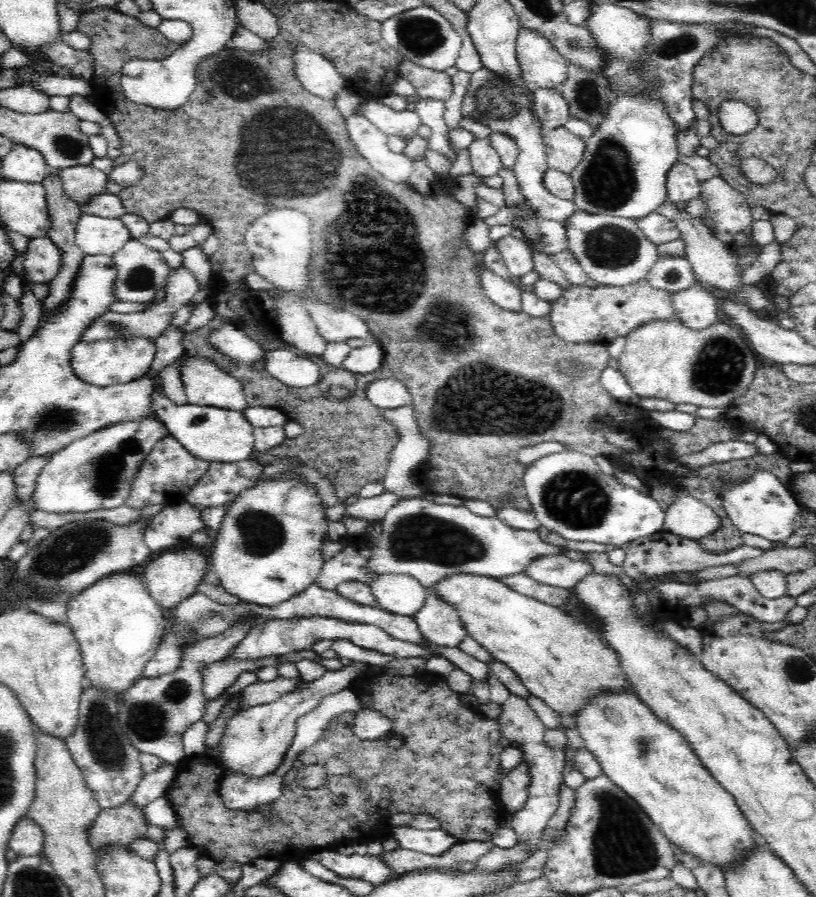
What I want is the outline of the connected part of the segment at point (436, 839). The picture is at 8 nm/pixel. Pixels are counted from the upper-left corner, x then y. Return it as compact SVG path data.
M401 825L392 828L391 836L398 841L400 848L432 856L442 856L457 843L453 836L441 828L420 829L420 827Z

